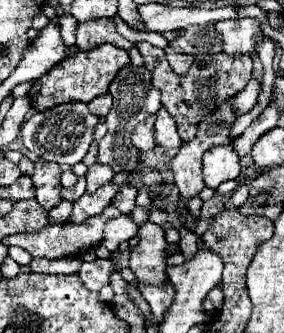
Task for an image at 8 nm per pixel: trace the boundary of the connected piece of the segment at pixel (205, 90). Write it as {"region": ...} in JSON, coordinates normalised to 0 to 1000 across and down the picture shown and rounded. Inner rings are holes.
{"region":[[[482,126],[475,138],[496,156],[511,198],[539,222],[539,234],[532,234],[539,258],[567,270],[567,312],[616,354],[630,408],[651,426],[680,420],[680,408],[694,396],[694,372],[722,354],[722,336],[764,324],[764,312],[778,300],[792,300],[792,288],[827,288],[842,270],[856,270],[891,216],[891,180],[877,162],[799,168],[792,156],[771,156],[750,168],[687,168],[687,186],[673,192],[665,216],[630,228],[595,204],[574,144],[532,138],[525,126]]]}

